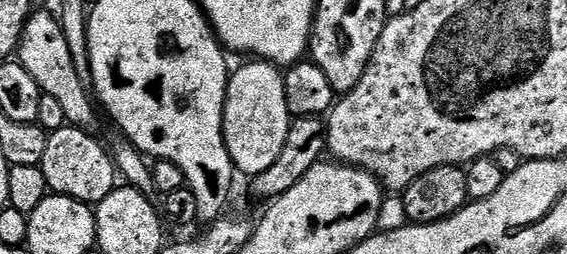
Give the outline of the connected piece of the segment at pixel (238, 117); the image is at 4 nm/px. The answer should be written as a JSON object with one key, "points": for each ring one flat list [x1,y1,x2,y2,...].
{"points":[[245,61,230,74,223,109,223,137,227,153,240,174,242,171,246,177,252,177,271,169,289,140,290,126,282,68,268,61]]}

